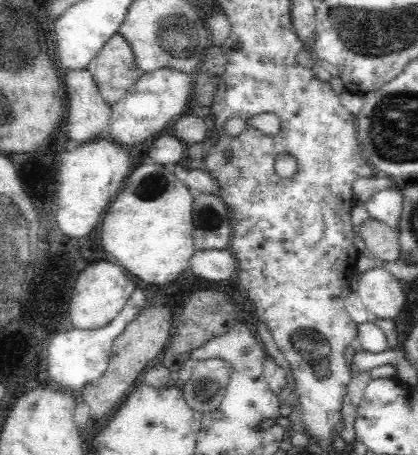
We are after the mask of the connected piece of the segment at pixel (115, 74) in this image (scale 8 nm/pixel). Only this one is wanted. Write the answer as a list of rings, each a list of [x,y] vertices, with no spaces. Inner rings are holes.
[[[115,34],[92,59],[87,71],[99,87],[101,97],[112,107],[143,74],[135,63],[134,52],[126,39]]]

